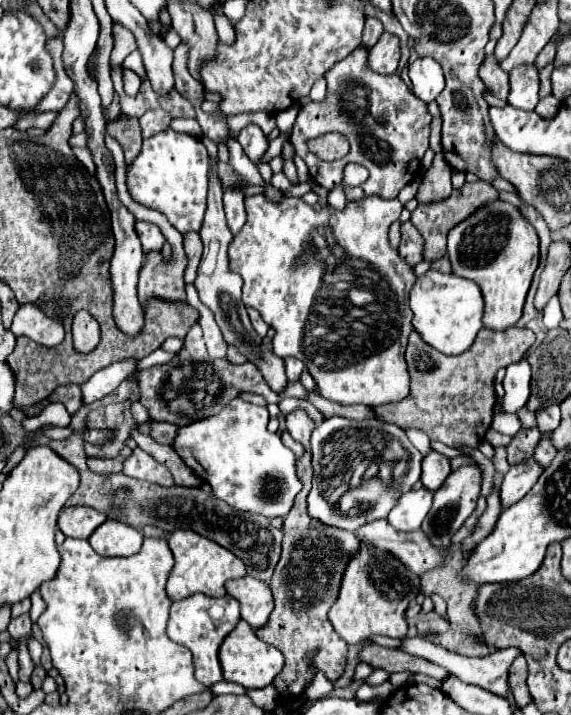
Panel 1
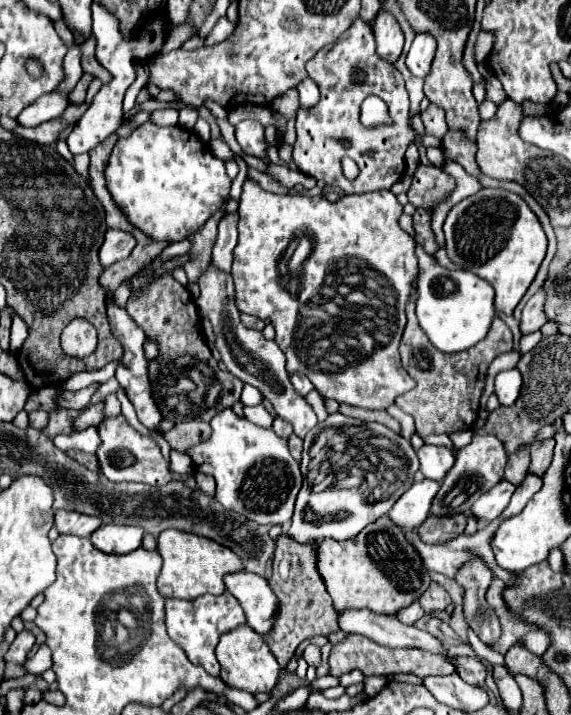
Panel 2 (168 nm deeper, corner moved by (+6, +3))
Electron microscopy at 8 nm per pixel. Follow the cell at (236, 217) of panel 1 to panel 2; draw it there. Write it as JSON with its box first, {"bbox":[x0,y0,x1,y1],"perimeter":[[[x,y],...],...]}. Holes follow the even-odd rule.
{"bbox":[213,211,239,271],"perimeter":[[[233,211],[219,221],[219,235],[213,247],[213,263],[223,271],[231,271],[233,249],[237,245],[237,219],[239,213]]]}

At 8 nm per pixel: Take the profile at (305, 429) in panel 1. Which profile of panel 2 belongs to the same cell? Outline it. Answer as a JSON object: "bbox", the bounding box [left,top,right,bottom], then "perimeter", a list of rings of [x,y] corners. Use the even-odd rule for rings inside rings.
{"bbox":[195,263,317,437],"perimeter":[[[209,263],[207,271],[199,277],[199,289],[201,295],[195,301],[199,315],[209,319],[215,333],[215,347],[221,353],[221,361],[225,367],[243,383],[249,383],[257,387],[265,399],[269,399],[275,407],[275,413],[293,427],[293,433],[297,437],[305,437],[307,431],[311,431],[317,425],[317,417],[313,409],[305,403],[305,399],[293,389],[289,381],[289,373],[285,369],[285,355],[275,345],[263,345],[263,335],[257,329],[247,329],[241,325],[239,309],[235,305],[235,285],[231,273],[223,273],[221,269],[215,269],[215,265]]]}

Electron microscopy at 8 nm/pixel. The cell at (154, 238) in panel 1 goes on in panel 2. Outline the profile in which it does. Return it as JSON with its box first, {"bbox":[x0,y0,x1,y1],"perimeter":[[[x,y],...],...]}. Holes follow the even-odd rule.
{"bbox":[99,229,137,267],"perimeter":[[[109,229],[105,235],[105,243],[99,251],[99,259],[103,263],[103,267],[109,267],[125,257],[131,255],[131,251],[135,249],[137,239],[133,233],[121,231],[121,229]]]}

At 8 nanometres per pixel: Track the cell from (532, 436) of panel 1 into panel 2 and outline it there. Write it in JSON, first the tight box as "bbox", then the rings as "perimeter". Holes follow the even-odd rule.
{"bbox":[505,445,529,485],"perimeter":[[[523,445],[523,449],[519,449],[519,453],[511,453],[507,457],[507,469],[505,469],[505,479],[511,481],[513,485],[519,485],[529,469],[529,447]]]}

